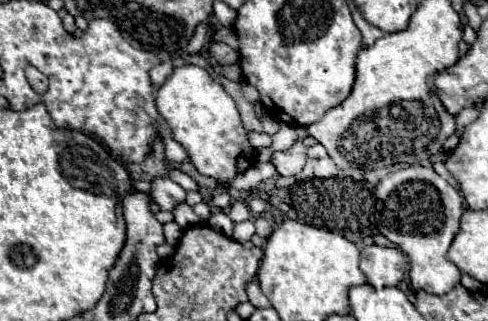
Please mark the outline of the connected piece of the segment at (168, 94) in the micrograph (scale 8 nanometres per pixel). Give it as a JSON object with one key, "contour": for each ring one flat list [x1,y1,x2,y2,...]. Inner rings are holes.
{"contour":[[175,67,157,91,157,111,173,129,175,141,179,141,187,149,191,163,197,167,199,173,227,183,237,173,243,173,249,167,253,153,247,147,247,131,241,125,237,105,225,93,221,83,217,83,203,67],[241,155,243,165,237,163]]}

